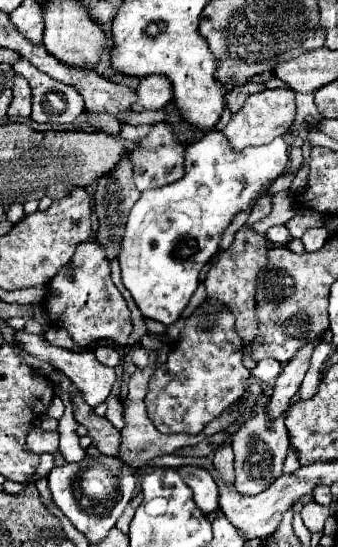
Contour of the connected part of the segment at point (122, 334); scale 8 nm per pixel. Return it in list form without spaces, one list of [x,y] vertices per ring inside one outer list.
[[[84,241],[76,247],[70,263],[50,279],[42,307],[48,311],[50,325],[64,327],[80,347],[88,347],[100,339],[108,339],[124,347],[132,333],[130,309],[110,279],[110,265],[104,247],[98,241]]]

